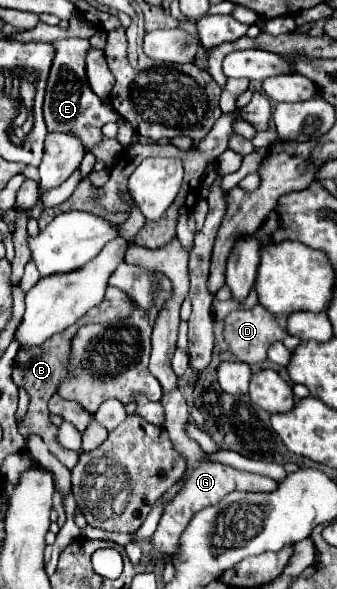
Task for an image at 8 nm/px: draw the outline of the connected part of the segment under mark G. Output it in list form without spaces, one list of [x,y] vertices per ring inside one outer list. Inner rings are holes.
[[[173,391],[169,395],[163,395],[161,399],[163,407],[165,407],[165,429],[171,437],[171,443],[173,447],[177,447],[177,451],[181,451],[185,455],[185,461],[187,461],[187,471],[183,475],[183,485],[179,489],[179,493],[169,501],[165,503],[163,507],[163,513],[161,513],[161,519],[159,519],[159,525],[155,529],[155,533],[151,535],[151,545],[155,551],[161,551],[161,553],[173,553],[177,551],[179,547],[179,539],[181,539],[181,533],[185,531],[185,527],[189,525],[191,517],[205,509],[205,507],[211,507],[213,503],[221,501],[221,497],[233,493],[233,491],[253,491],[253,493],[269,493],[269,491],[275,491],[275,487],[279,485],[277,481],[265,477],[265,475],[255,475],[255,473],[245,473],[245,471],[237,471],[229,465],[223,465],[223,463],[217,463],[217,461],[209,461],[207,459],[207,453],[199,447],[197,441],[193,441],[189,435],[187,435],[187,421],[189,421],[189,407],[187,407],[187,401],[185,397],[179,393],[179,391]]]

